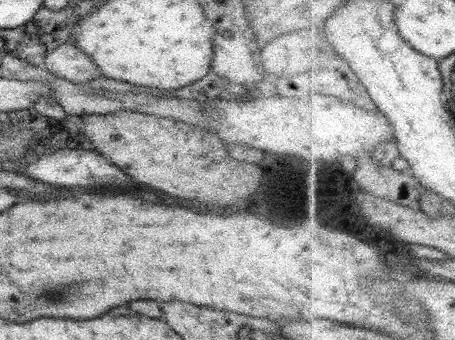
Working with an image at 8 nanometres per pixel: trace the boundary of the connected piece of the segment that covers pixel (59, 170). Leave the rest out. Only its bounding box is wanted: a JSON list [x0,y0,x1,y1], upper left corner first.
[26,149,132,187]

